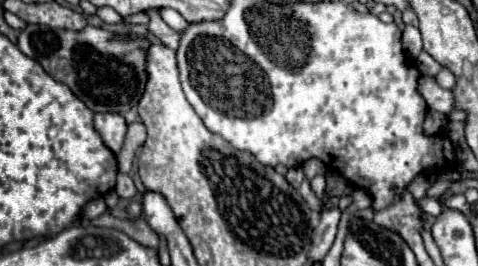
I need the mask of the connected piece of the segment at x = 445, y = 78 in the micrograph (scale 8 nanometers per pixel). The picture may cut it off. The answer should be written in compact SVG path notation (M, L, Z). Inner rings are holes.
M442 69L434 79L444 89L452 89L454 91L454 87L456 87L456 77L454 77L454 73L450 69Z

